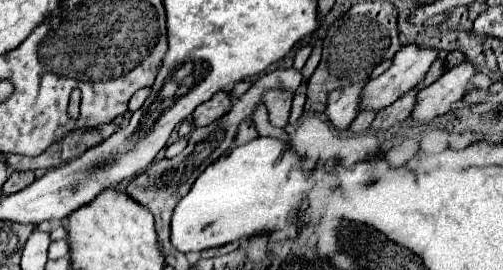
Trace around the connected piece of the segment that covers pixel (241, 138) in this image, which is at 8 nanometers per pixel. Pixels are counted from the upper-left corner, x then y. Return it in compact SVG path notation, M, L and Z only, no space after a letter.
M243 121L243 125L239 127L239 133L237 133L237 141L235 141L235 145L243 145L243 143L255 139L255 137L257 137L257 131L255 131L255 127L253 127L253 121Z

